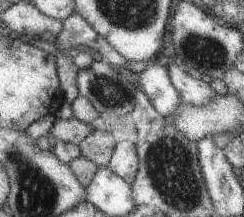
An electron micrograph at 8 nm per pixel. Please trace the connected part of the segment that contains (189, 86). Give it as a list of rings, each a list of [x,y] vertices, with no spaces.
[[[170,61],[165,67],[171,84],[185,105],[199,106],[208,103],[216,95],[206,79],[192,78],[177,61]]]

